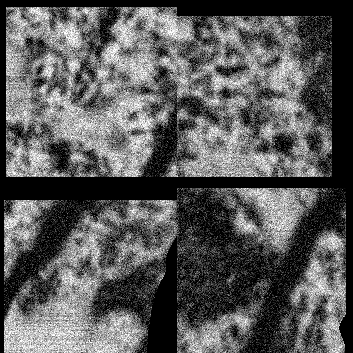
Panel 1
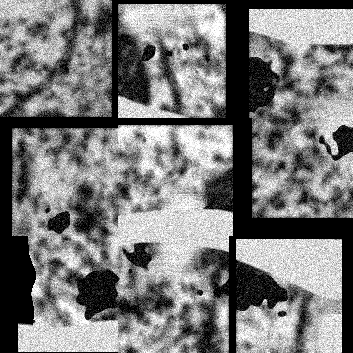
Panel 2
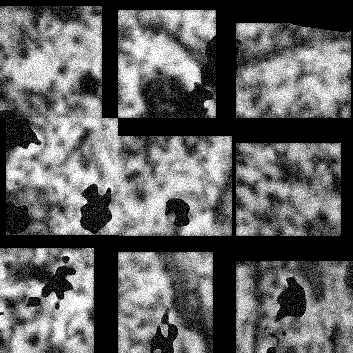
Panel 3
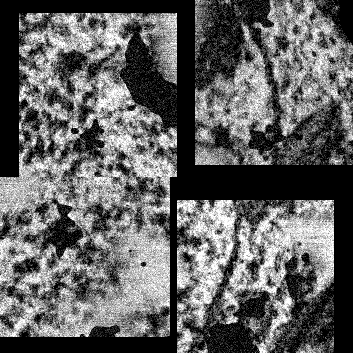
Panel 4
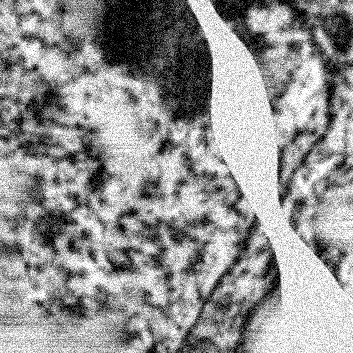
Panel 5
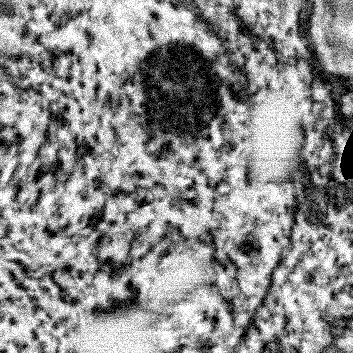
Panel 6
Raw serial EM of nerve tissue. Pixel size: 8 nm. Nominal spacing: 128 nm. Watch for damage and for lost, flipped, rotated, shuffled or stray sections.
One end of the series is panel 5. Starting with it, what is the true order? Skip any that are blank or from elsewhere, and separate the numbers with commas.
5, 1, 4, 6, 2, 3

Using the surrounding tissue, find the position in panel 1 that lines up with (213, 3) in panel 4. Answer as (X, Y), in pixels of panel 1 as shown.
(242, 247)

